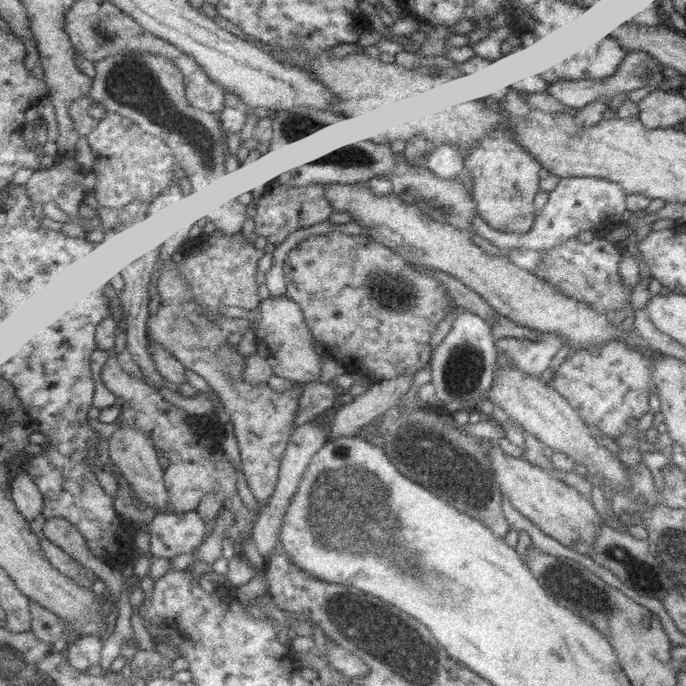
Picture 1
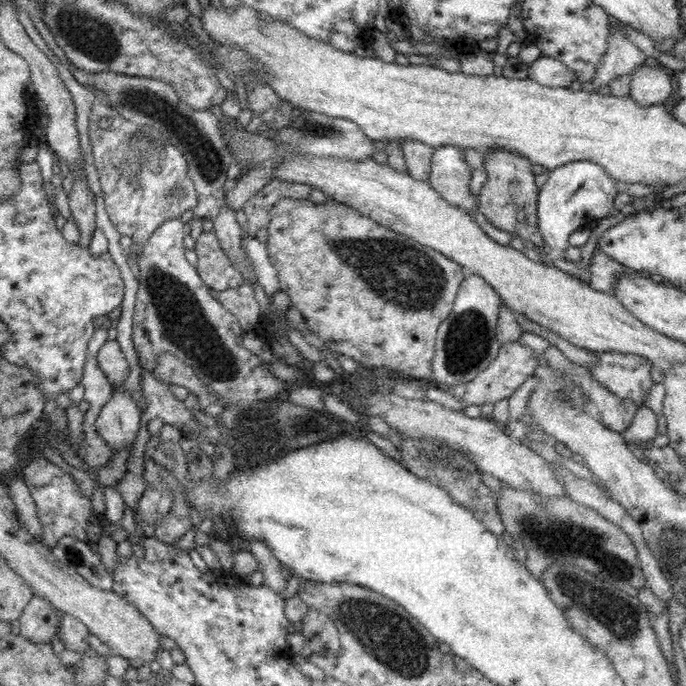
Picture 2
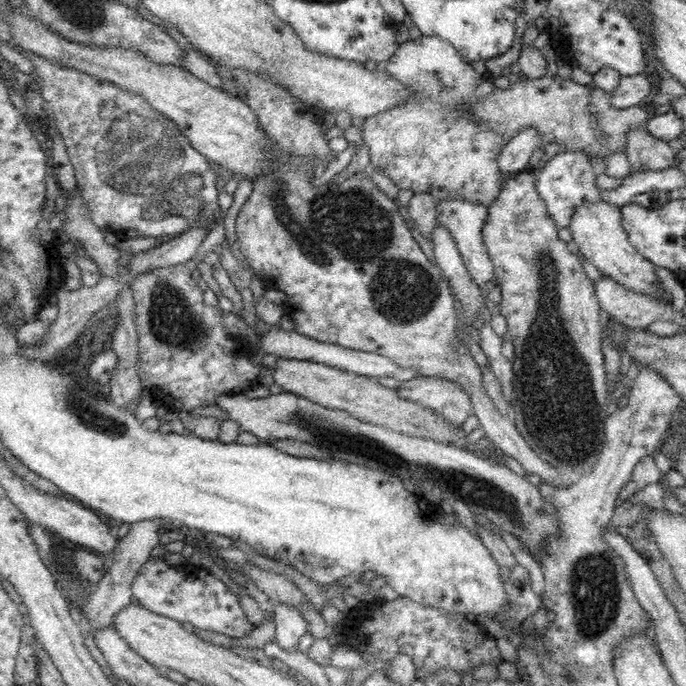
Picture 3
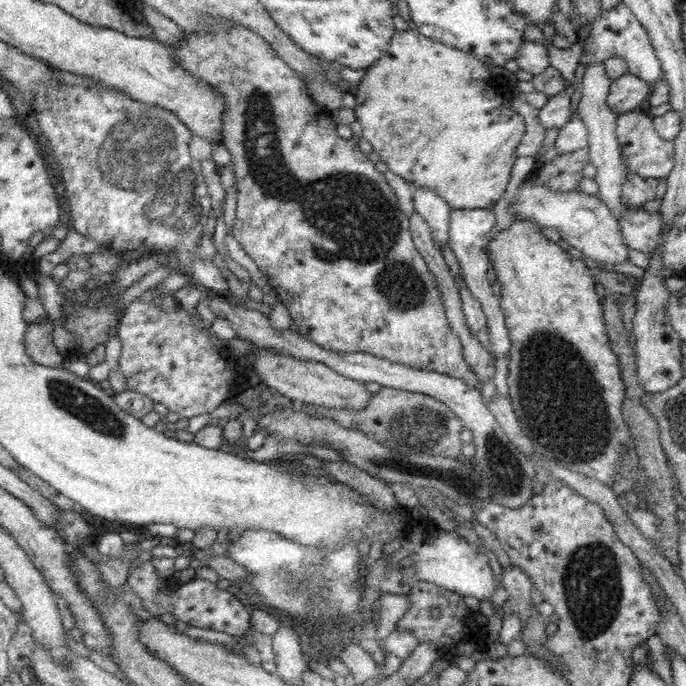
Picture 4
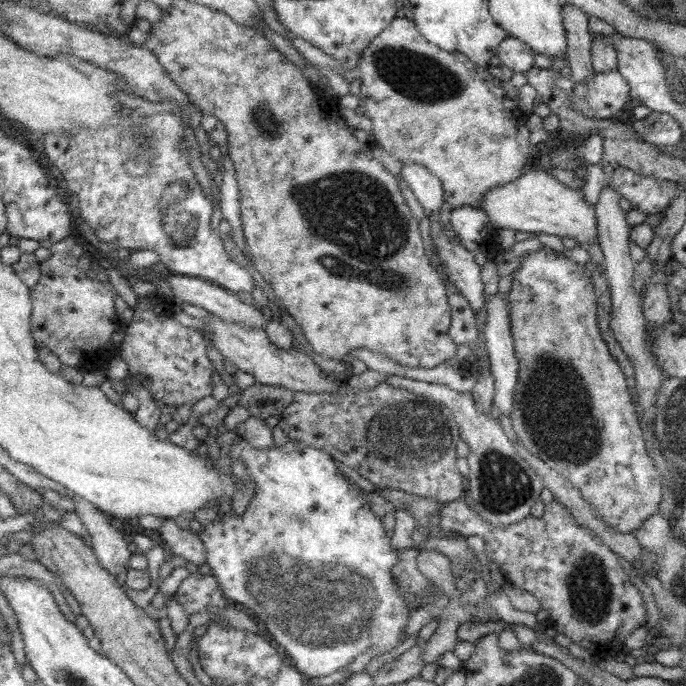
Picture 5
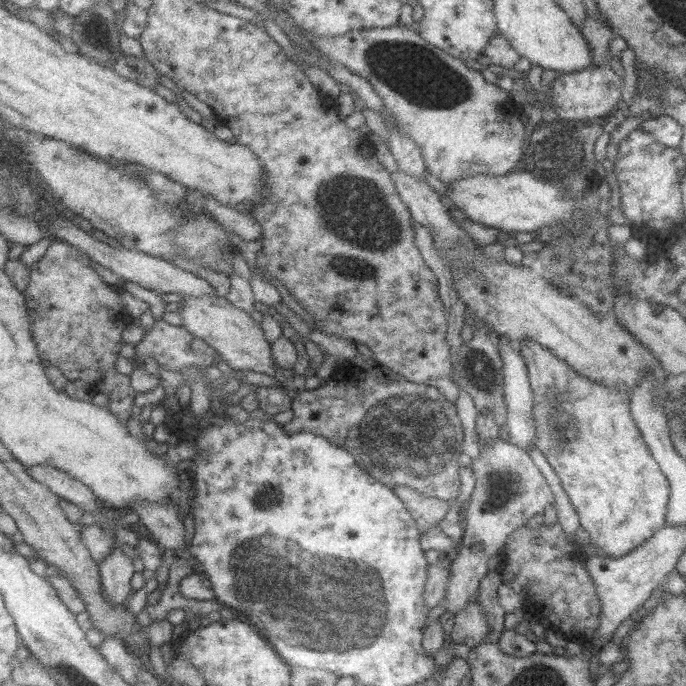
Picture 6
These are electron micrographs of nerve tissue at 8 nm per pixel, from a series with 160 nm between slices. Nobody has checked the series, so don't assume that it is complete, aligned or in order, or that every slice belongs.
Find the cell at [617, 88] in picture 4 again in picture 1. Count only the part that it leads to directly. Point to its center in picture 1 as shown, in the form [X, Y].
[659, 110]

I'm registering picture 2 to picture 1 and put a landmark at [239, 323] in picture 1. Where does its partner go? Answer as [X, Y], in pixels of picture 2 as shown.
[230, 310]

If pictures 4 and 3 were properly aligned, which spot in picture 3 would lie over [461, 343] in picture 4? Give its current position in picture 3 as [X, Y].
[464, 344]

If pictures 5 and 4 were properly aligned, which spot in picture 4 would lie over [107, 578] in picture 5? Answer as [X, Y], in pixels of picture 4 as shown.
[103, 576]

